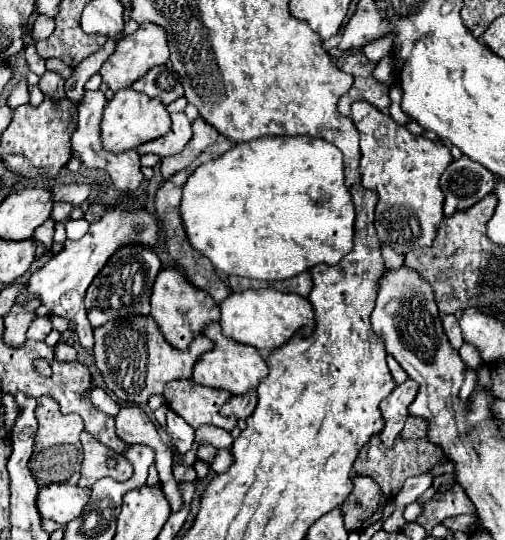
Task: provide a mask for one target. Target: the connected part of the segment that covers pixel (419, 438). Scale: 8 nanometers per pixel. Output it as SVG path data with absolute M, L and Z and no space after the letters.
M408 417L406 419L406 425L402 429L402 433L396 437L396 443L392 449L380 449L382 451L382 459L378 461L372 461L368 457L368 447L364 447L354 463L354 471L358 475L366 475L370 479L374 479L382 493L386 497L394 497L398 491L400 491L400 485L404 485L404 481L412 475L422 475L422 473L428 473L428 469L436 467L440 461L442 461L442 455L440 449L436 449L436 445L432 445L428 439L426 439L426 425L424 421L420 421L418 417Z

